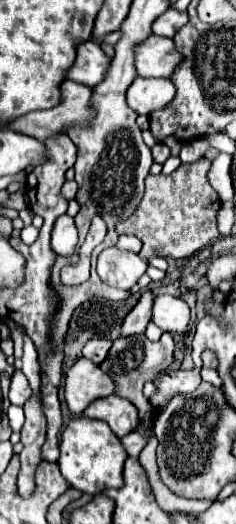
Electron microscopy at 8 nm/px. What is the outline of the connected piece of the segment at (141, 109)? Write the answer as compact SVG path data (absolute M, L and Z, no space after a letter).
M135 78L127 90L127 104L137 114L149 114L167 106L175 96L175 86L169 78Z

